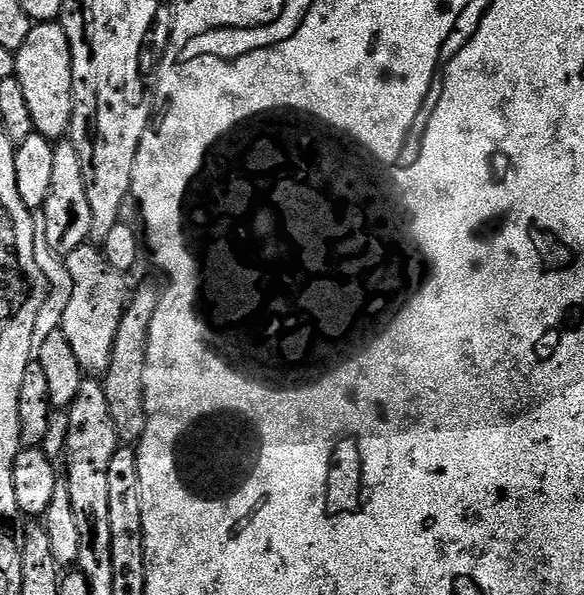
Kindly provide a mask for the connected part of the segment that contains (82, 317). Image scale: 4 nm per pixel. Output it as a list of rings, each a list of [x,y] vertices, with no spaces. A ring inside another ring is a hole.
[[[89,243],[71,251],[63,262],[73,280],[73,295],[62,315],[60,330],[68,339],[82,370],[103,373],[109,366],[111,347],[119,323],[127,311],[129,294],[125,285],[126,278],[124,274],[113,271],[106,263],[104,254]]]

